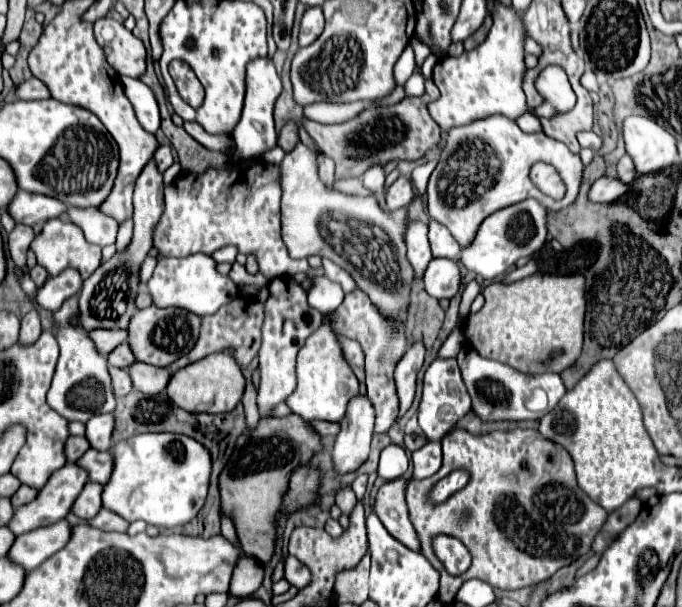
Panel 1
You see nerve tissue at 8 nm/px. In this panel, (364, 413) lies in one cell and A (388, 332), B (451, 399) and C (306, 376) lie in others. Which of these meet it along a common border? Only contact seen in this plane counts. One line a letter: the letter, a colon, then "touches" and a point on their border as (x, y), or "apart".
A: touches (374, 412)
B: apart
C: touches (347, 407)

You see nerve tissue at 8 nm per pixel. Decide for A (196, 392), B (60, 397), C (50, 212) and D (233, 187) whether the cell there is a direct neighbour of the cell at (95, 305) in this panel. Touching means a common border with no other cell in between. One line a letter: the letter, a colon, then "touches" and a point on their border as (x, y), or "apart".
A: apart
B: touches (78, 316)
C: apart
D: touches (159, 218)

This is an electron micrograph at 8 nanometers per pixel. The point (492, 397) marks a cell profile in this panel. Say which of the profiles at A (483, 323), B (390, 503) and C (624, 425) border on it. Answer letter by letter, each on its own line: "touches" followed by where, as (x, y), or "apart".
A: touches (509, 365)
B: apart
C: touches (562, 397)

